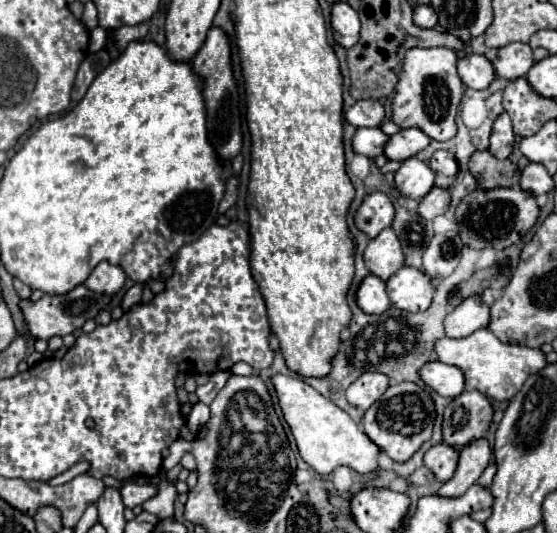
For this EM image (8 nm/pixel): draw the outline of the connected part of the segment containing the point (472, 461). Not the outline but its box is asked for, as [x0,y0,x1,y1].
[438,438,492,498]

